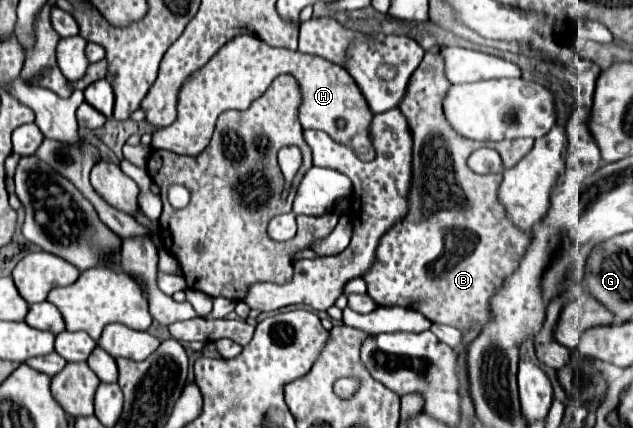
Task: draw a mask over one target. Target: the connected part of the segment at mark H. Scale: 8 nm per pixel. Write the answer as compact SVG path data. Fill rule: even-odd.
M241 35L233 39L233 43L221 47L221 51L209 61L209 65L205 65L189 79L189 83L185 83L179 95L177 121L169 127L155 131L151 147L169 149L173 153L183 155L199 155L209 145L217 117L223 111L245 111L253 103L253 75L281 73L289 73L301 83L303 103L299 107L299 121L305 129L321 129L329 133L335 141L351 145L363 161L375 159L375 147L369 137L373 113L369 111L369 105L361 95L361 89L357 87L357 83L353 83L353 77L341 65L335 65L323 57L269 47L267 43L261 43L261 39L255 39L251 35ZM339 119L345 121L345 127L337 125Z

